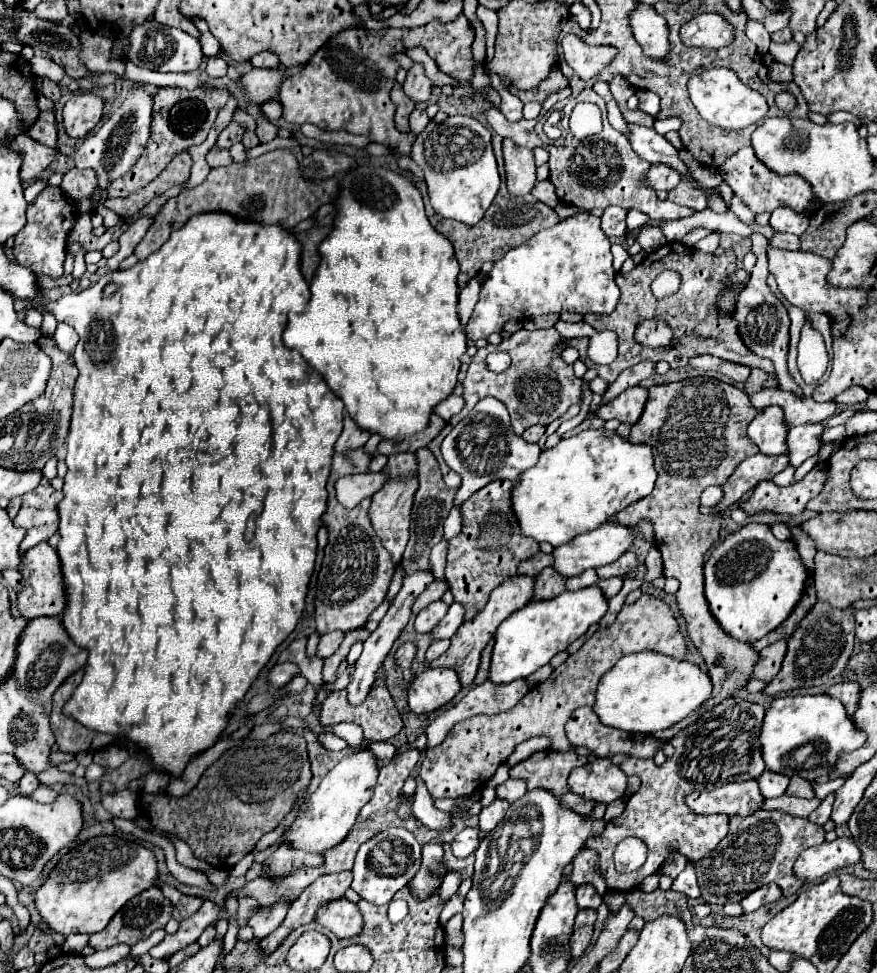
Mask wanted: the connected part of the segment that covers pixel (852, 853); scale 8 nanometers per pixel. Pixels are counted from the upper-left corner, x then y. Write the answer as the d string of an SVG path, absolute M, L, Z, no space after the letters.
M842 836L832 842L824 842L820 846L804 850L794 864L794 872L806 882L814 882L828 872L856 862L860 862L860 848L854 844L852 838Z

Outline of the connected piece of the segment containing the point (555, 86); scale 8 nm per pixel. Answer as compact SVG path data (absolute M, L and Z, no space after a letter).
M554 68L554 70L550 72L550 76L548 76L538 88L534 88L534 90L510 88L510 92L512 92L514 96L518 96L522 102L532 102L532 100L536 100L536 102L544 102L550 94L554 94L554 92L566 88L566 86L568 86L568 80L566 80L564 74L560 72L560 68Z

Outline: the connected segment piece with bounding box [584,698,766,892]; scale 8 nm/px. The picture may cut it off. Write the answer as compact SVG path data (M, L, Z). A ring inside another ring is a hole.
M728 698L672 738L676 752L662 766L642 758L628 758L624 764L620 764L626 776L636 774L642 780L642 786L630 796L626 810L606 824L604 834L600 838L590 838L584 846L600 852L600 872L604 874L610 890L626 892L640 886L646 876L658 872L664 858L668 856L670 846L678 848L690 862L702 860L718 846L718 842L728 834L730 817L725 814L696 815L686 808L684 798L694 790L710 790L734 780L752 780L764 772L766 764L762 760L760 744L764 712L766 710L760 704L742 698ZM626 836L636 836L646 842L648 860L632 874L618 874L614 870L612 856L616 844Z

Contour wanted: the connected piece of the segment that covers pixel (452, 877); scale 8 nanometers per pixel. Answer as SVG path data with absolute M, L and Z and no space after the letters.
M450 870L450 872L446 874L446 878L442 880L440 888L438 888L438 898L440 898L440 902L448 902L448 900L452 898L452 894L458 890L460 882L462 882L462 876L460 876L460 872L456 872L456 870Z

